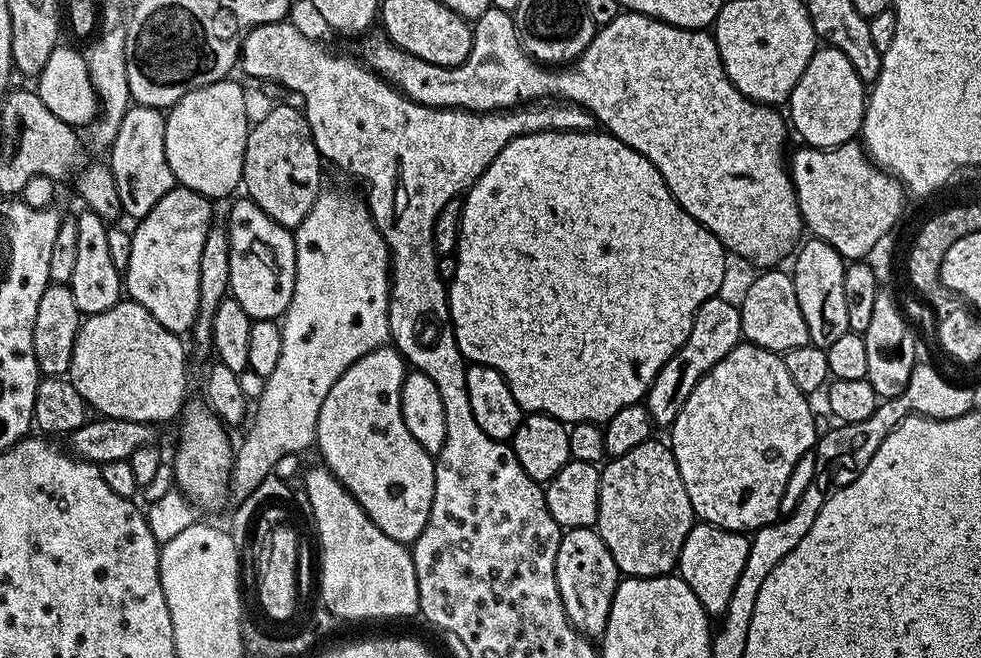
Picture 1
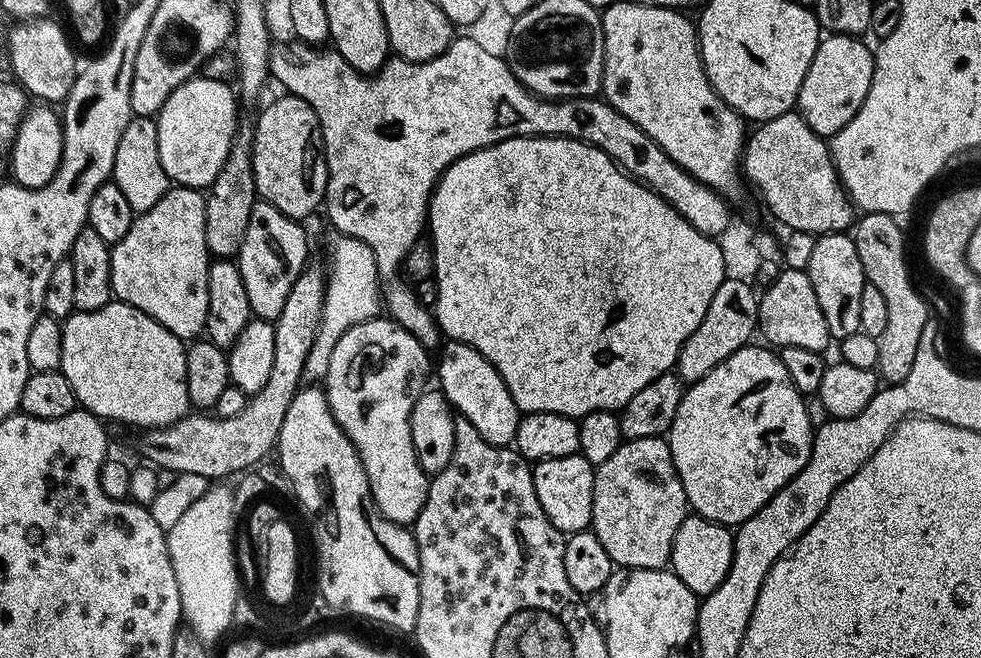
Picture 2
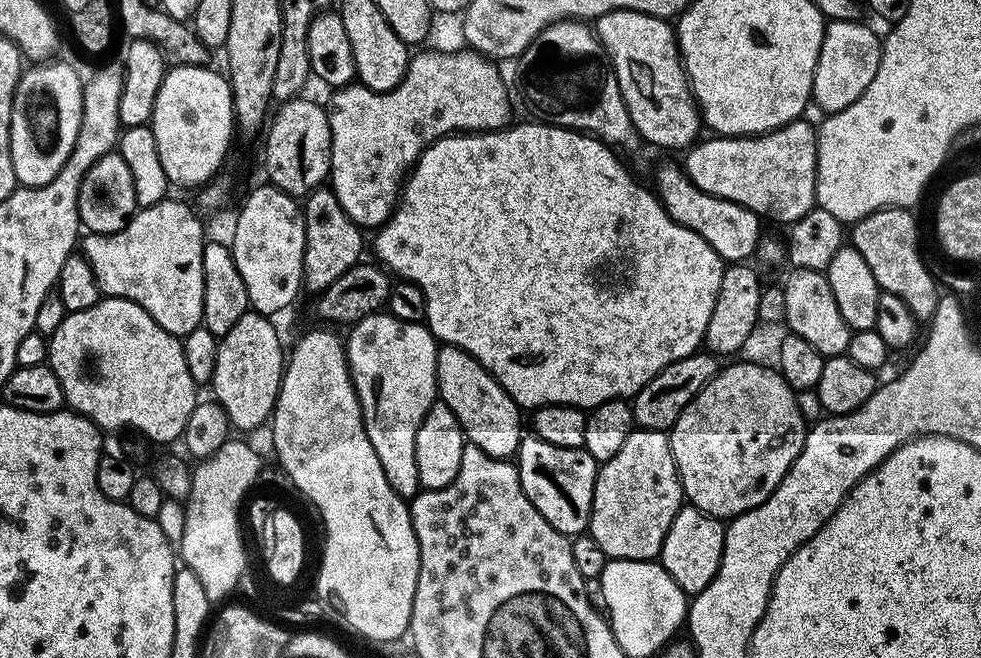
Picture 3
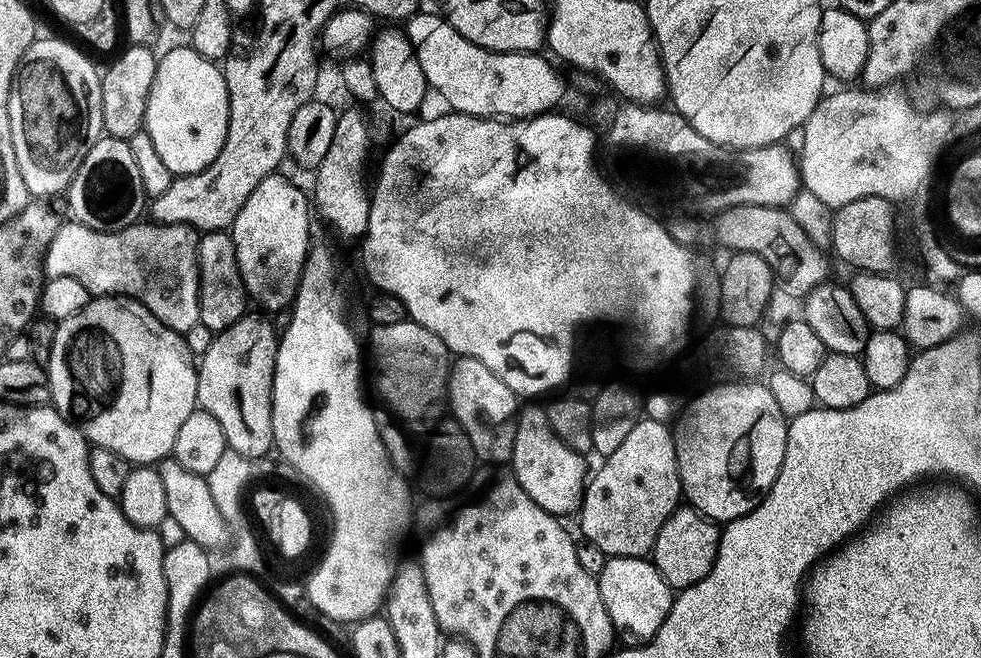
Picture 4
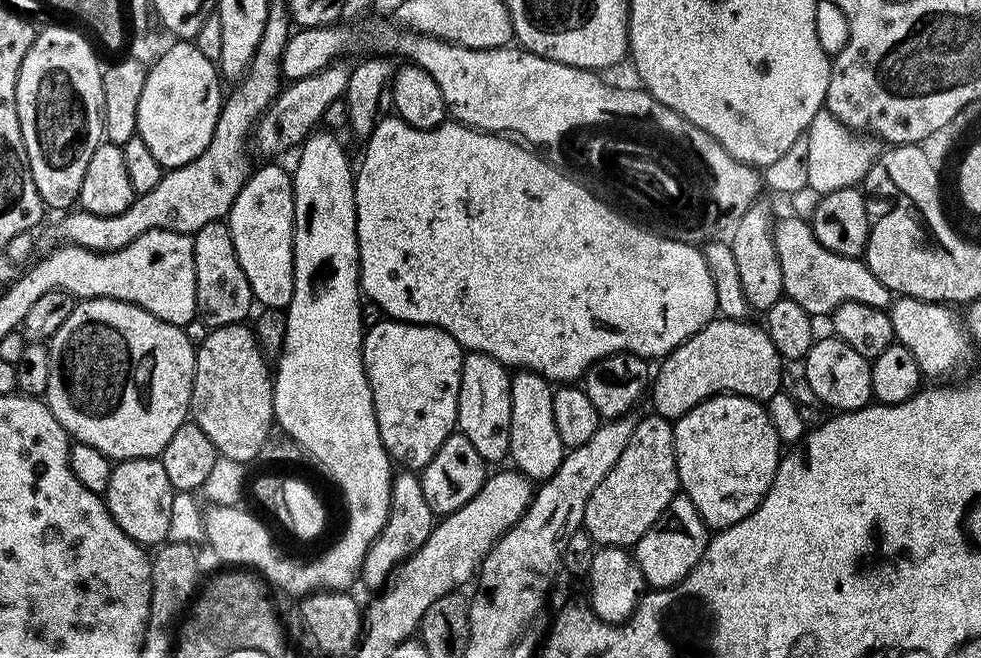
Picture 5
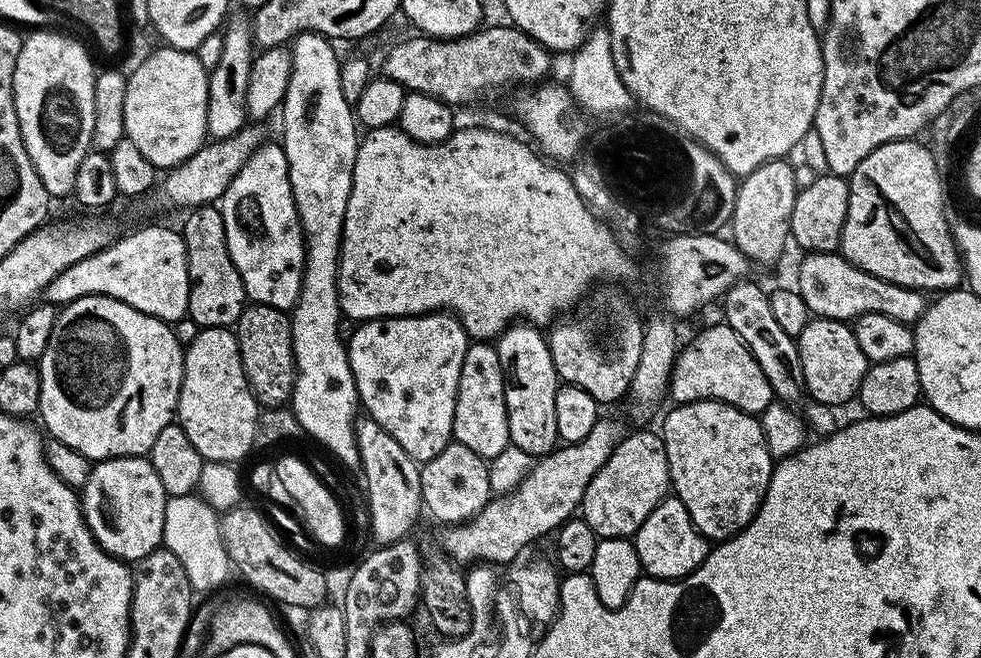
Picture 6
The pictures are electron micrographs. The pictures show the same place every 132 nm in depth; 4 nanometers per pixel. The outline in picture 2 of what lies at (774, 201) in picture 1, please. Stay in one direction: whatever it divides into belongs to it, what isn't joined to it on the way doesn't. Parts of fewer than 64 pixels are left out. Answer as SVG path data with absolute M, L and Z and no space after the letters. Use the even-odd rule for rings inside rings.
M646 2L640 4L612 5L602 12L604 25L604 87L603 99L608 101L618 114L630 118L682 170L688 172L698 182L713 188L719 196L735 202L740 196L742 184L742 157L746 145L746 121L716 93L708 81L704 63L700 57L700 41L695 23L687 20L683 11L675 8L659 8Z

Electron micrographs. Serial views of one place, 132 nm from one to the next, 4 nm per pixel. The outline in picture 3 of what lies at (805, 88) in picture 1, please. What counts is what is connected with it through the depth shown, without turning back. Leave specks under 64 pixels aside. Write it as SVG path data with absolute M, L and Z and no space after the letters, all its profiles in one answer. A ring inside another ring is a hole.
M833 20L825 27L812 83L812 100L821 108L821 113L841 112L850 106L850 102L858 102L858 98L862 98L866 86L874 82L874 74L878 74L881 51L881 37L876 37L864 22Z

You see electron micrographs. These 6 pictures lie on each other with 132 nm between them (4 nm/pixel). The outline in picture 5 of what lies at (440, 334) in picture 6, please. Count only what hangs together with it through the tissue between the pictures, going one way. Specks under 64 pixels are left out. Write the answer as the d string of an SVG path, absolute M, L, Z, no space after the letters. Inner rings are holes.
M380 318L364 333L364 373L372 391L380 437L389 457L404 470L422 470L438 454L442 442L457 431L458 390L465 349L446 330L429 324L407 324L404 320Z

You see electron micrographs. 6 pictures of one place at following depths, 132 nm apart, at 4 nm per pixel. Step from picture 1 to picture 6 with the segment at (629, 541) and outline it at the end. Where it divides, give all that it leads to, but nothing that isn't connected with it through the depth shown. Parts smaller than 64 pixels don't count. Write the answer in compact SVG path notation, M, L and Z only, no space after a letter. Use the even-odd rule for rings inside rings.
M659 431L656 432L632 432L621 439L616 448L610 454L610 458L590 478L590 486L586 486L584 503L582 505L582 519L596 532L597 537L609 540L610 538L632 538L636 531L650 518L650 510L664 501L669 495L672 479L666 462L666 446L664 437Z

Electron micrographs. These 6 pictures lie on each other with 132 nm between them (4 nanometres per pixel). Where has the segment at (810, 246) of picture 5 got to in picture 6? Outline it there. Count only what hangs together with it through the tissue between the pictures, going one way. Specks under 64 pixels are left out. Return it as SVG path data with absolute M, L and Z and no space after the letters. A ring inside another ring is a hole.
M810 252L803 258L805 260L796 272L794 284L813 317L852 322L862 314L886 314L898 322L912 326L924 312L926 296L918 288L888 284L882 278L854 267L836 252Z

